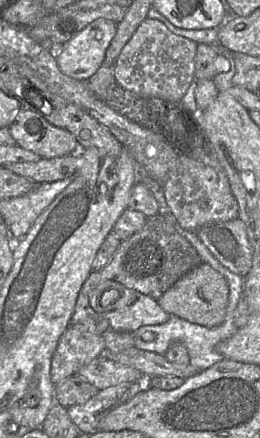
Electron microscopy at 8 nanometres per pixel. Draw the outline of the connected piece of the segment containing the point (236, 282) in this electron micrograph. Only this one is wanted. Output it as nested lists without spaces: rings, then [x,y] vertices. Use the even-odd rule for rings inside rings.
[[[176,221],[177,230],[190,242],[201,257],[202,263],[208,264],[213,269],[218,271],[227,280],[229,286],[229,300],[226,309],[226,316],[224,322],[216,327],[204,327],[187,320],[181,319],[176,315],[169,315],[167,322],[158,325],[145,325],[133,332],[135,337],[134,347],[143,351],[153,352],[164,355],[172,342],[179,341],[183,343],[188,351],[190,365],[197,368],[199,371],[204,371],[214,364],[222,361],[224,357],[216,350],[218,343],[230,338],[237,331],[235,325],[235,310],[241,297],[243,297],[244,277],[241,277],[227,268],[225,268],[209,251],[209,249],[198,238],[196,231],[188,231],[182,229]],[[145,332],[153,332],[156,335],[154,341],[147,342],[140,338],[141,334]]]

